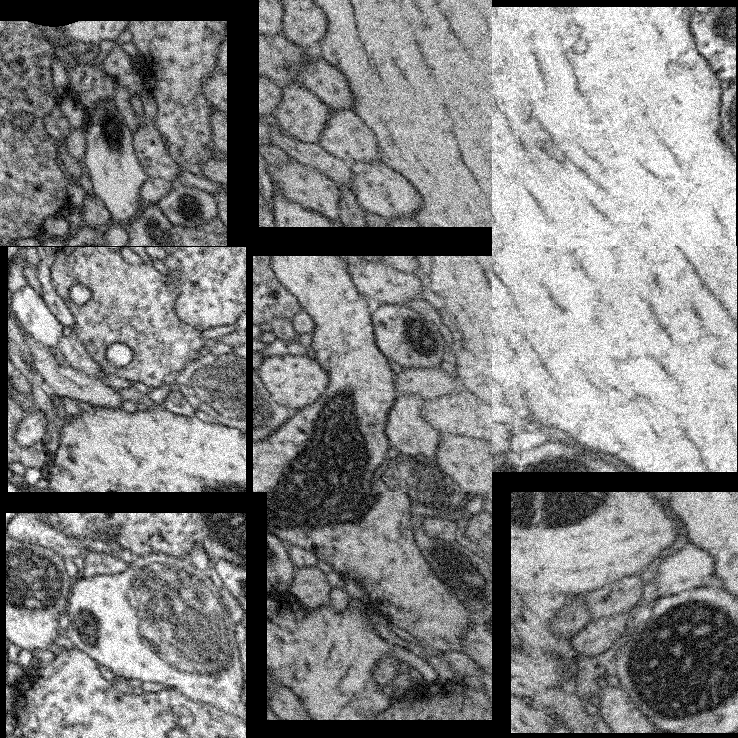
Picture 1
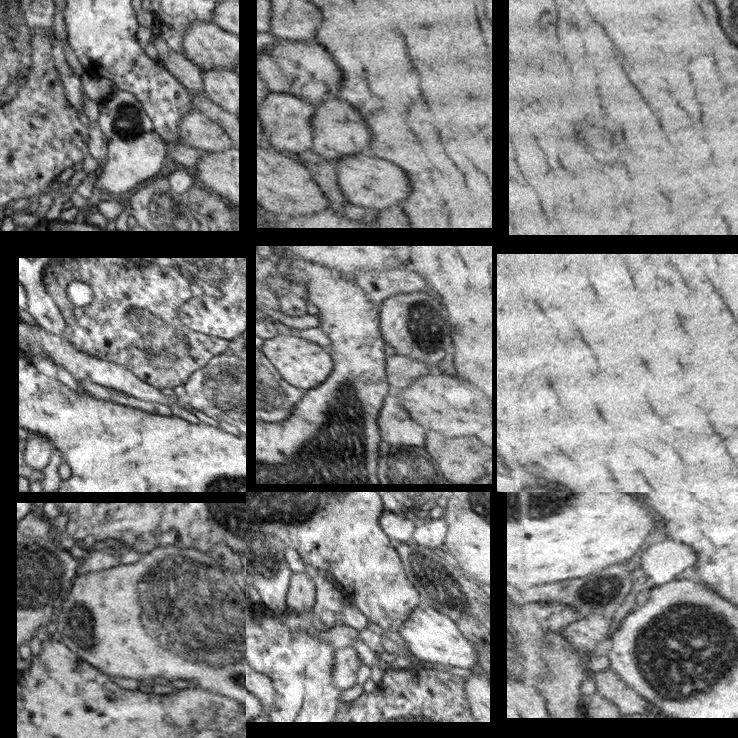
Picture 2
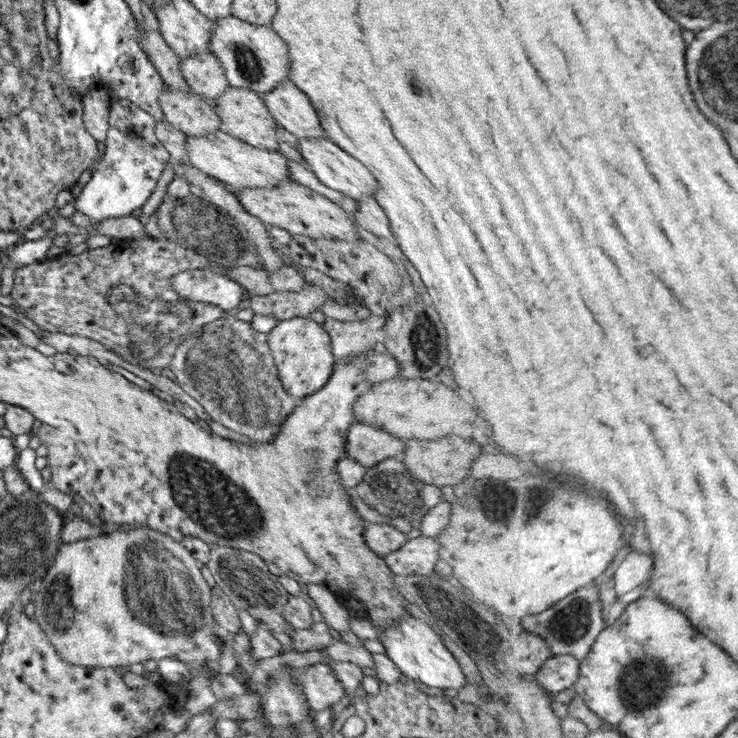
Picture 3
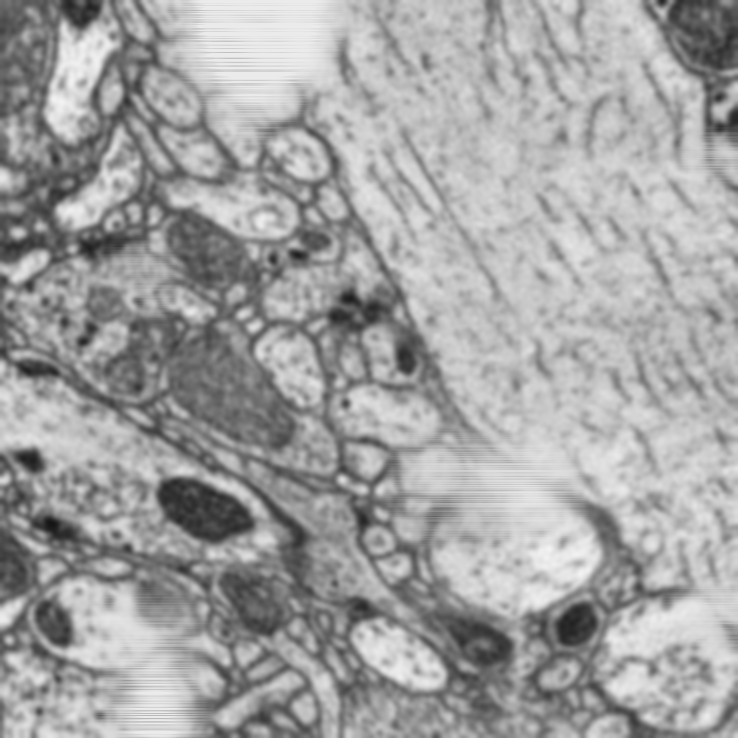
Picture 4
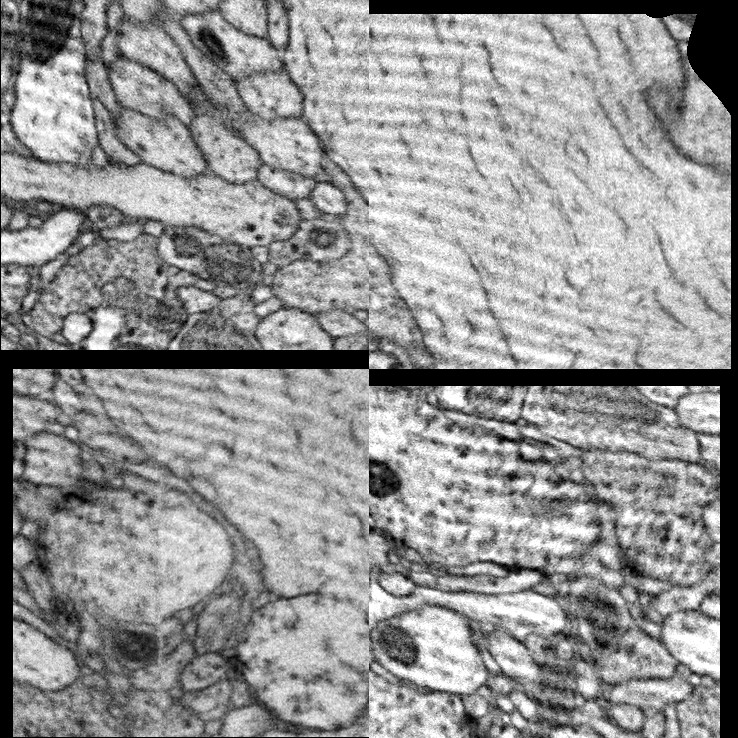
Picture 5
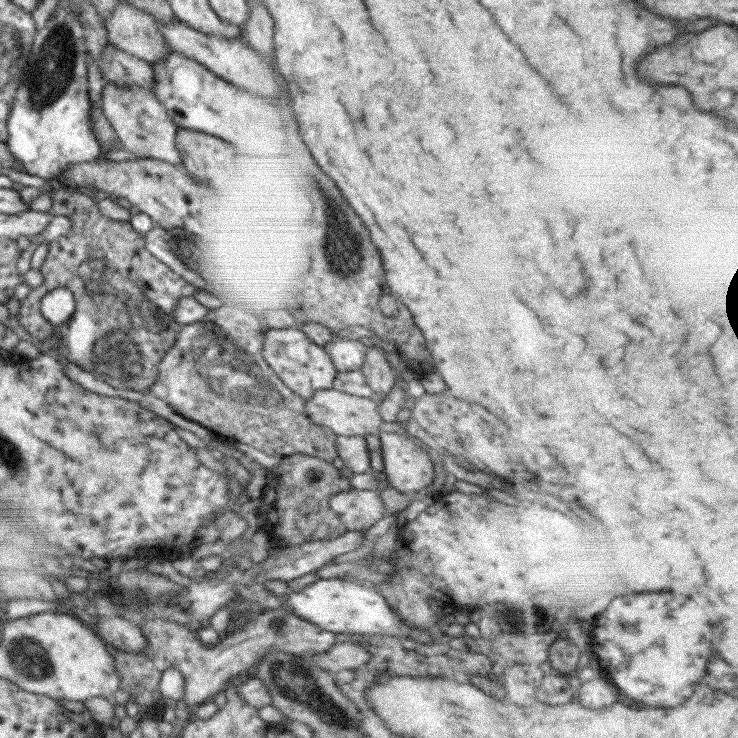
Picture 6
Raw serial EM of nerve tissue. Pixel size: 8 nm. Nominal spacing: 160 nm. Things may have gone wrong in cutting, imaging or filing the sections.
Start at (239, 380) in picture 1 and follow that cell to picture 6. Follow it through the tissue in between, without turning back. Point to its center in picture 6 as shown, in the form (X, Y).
(218, 379)

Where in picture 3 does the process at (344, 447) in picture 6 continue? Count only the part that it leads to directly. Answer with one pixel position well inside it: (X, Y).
(370, 447)

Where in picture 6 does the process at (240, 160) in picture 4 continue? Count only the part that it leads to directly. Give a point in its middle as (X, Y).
(204, 158)

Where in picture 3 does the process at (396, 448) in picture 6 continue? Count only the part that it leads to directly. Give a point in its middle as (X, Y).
(444, 462)

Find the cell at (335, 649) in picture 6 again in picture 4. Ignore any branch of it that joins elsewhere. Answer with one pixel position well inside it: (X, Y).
(247, 704)

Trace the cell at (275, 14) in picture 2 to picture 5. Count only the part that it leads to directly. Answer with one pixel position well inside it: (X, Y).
(245, 13)

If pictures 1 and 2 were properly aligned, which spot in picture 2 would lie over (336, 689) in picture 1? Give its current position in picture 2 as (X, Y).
(325, 687)

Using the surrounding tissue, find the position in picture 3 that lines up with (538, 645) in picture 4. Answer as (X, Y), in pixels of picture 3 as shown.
(534, 646)

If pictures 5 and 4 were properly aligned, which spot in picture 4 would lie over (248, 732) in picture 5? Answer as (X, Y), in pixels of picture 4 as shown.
(599, 732)

